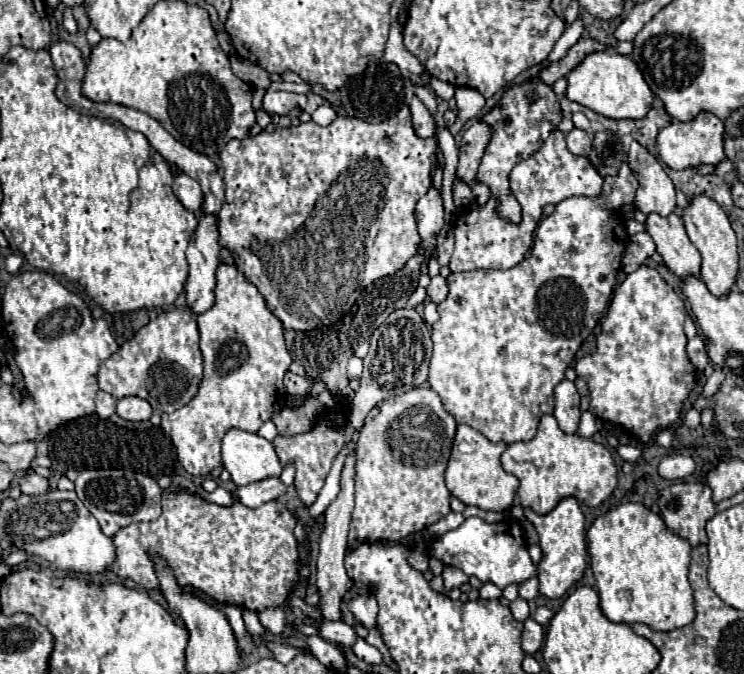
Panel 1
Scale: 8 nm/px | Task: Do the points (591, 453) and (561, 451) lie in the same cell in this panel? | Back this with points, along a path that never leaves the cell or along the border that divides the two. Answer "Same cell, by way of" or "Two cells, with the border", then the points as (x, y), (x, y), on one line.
Same cell, by way of (581, 451)

